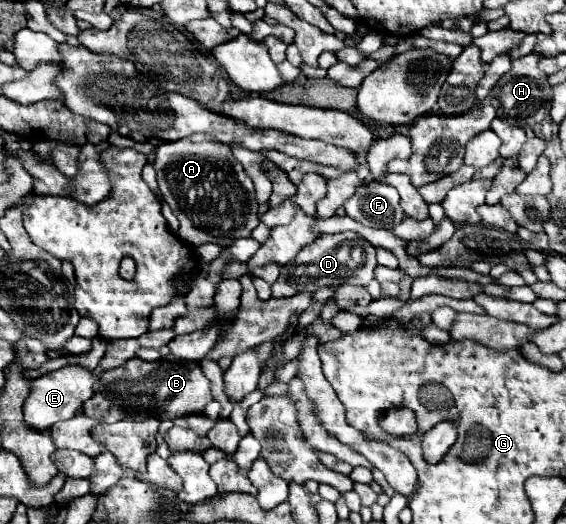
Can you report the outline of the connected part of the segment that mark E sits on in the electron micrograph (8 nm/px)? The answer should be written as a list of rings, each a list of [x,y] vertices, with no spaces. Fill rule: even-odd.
[[[67,365],[63,369],[57,369],[47,375],[37,377],[37,379],[31,379],[31,393],[23,405],[25,423],[35,431],[47,431],[53,423],[71,419],[75,413],[81,411],[83,401],[93,395],[95,381],[97,381],[97,377],[79,365]]]

